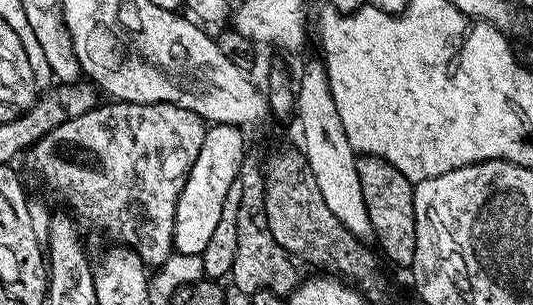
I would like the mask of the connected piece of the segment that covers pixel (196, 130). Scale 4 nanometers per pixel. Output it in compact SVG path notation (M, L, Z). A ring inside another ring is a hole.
M117 100L107 103L107 106L93 106L84 112L84 116L76 116L52 128L52 132L30 147L30 166L42 177L48 189L55 190L71 206L69 209L79 219L91 218L99 222L114 237L111 239L135 250L147 267L162 266L170 254L175 253L176 204L196 160L196 152L200 152L200 144L204 144L207 123L200 116L188 112L188 108L167 102L143 106Z

